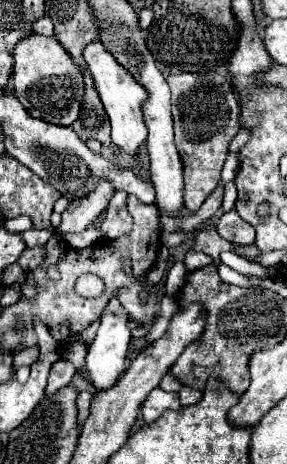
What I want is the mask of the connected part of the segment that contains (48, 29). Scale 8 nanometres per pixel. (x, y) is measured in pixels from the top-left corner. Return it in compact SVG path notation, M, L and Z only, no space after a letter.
M41 17L37 19L33 25L31 25L33 33L39 33L39 35L45 35L45 37L51 37L53 35L53 23L49 17Z

